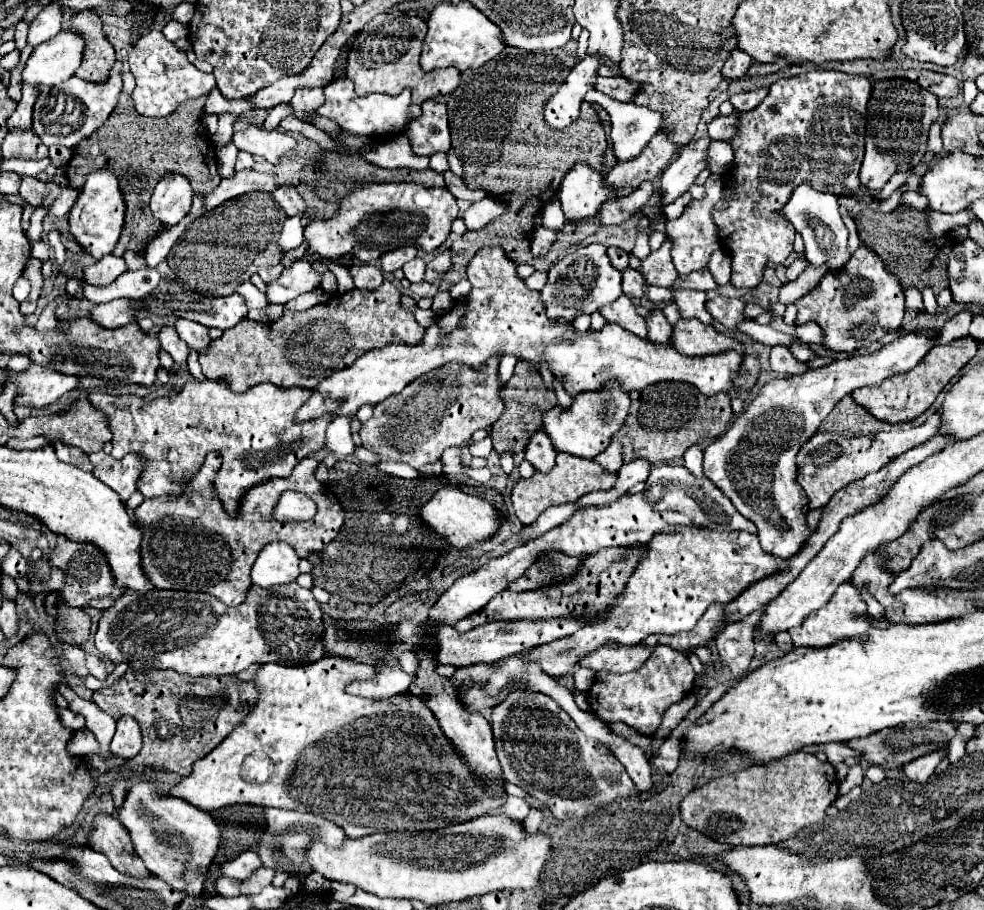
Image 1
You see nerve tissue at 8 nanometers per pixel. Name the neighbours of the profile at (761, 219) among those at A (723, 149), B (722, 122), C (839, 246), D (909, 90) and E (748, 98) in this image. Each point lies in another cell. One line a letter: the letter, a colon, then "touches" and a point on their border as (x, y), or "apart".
A: touches (733, 156)
B: touches (738, 126)
C: touches (790, 196)
D: touches (865, 133)
E: touches (758, 104)

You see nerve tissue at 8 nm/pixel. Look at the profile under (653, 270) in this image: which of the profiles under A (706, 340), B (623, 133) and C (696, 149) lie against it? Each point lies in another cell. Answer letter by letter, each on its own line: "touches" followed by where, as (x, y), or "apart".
A: apart
B: apart
C: apart

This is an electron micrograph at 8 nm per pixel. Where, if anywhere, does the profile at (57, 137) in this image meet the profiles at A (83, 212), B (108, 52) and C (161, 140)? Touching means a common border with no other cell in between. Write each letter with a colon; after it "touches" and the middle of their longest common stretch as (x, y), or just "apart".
A: apart
B: touches (96, 81)
C: touches (105, 121)

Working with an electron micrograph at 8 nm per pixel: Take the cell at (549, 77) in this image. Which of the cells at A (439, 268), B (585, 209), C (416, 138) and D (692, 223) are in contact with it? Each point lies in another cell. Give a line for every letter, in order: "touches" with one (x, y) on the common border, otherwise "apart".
A: touches (452, 262)
B: touches (571, 169)
C: touches (448, 124)
D: apart

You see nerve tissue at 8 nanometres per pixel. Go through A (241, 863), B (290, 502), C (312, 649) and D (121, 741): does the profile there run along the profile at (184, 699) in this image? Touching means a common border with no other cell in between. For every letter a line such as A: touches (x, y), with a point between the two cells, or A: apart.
A: apart
B: apart
C: touches (181, 673)
D: touches (140, 731)

